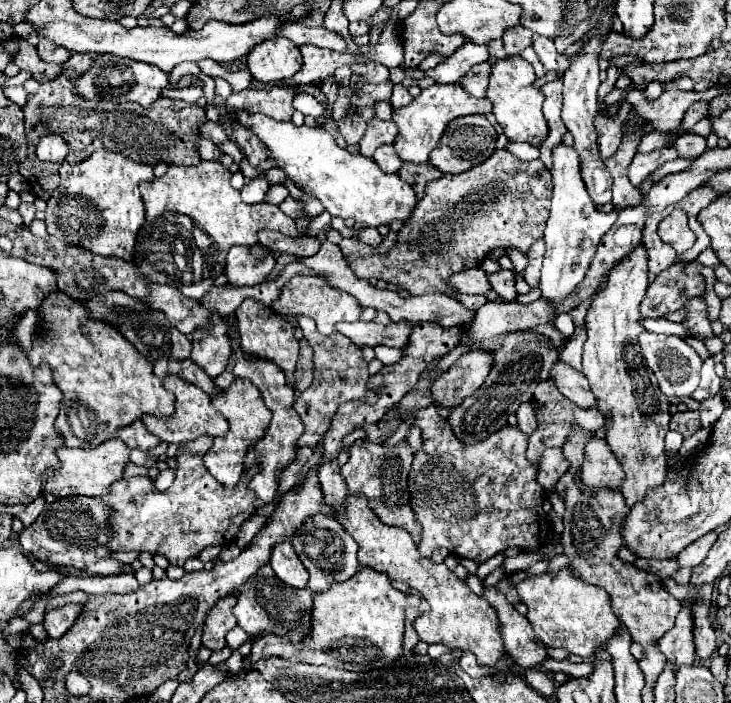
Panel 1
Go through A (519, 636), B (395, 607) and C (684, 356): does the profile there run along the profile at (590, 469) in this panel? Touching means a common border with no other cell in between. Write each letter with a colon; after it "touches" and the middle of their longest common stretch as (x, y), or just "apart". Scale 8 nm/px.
A: apart
B: apart
C: apart

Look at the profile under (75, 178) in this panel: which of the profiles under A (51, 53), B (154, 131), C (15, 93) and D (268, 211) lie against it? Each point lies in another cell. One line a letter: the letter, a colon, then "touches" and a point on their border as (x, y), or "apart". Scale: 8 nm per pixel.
A: apart
B: touches (111, 151)
C: apart
D: touches (144, 214)

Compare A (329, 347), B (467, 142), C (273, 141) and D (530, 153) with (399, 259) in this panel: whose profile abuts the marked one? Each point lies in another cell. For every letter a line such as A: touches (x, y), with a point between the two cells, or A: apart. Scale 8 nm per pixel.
A: apart
B: touches (470, 167)
C: touches (412, 211)
D: touches (518, 157)

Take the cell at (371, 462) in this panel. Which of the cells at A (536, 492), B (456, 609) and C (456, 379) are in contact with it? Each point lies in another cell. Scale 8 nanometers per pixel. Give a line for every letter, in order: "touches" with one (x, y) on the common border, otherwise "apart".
A: touches (409, 497)
B: touches (380, 519)
C: apart

